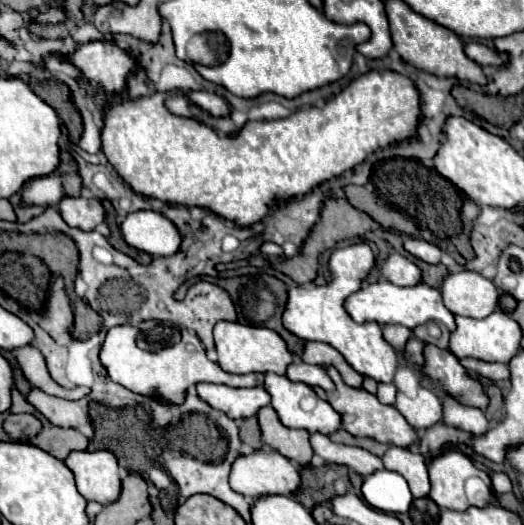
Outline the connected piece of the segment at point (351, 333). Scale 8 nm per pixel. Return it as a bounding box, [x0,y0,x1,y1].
[283,241,397,383]

